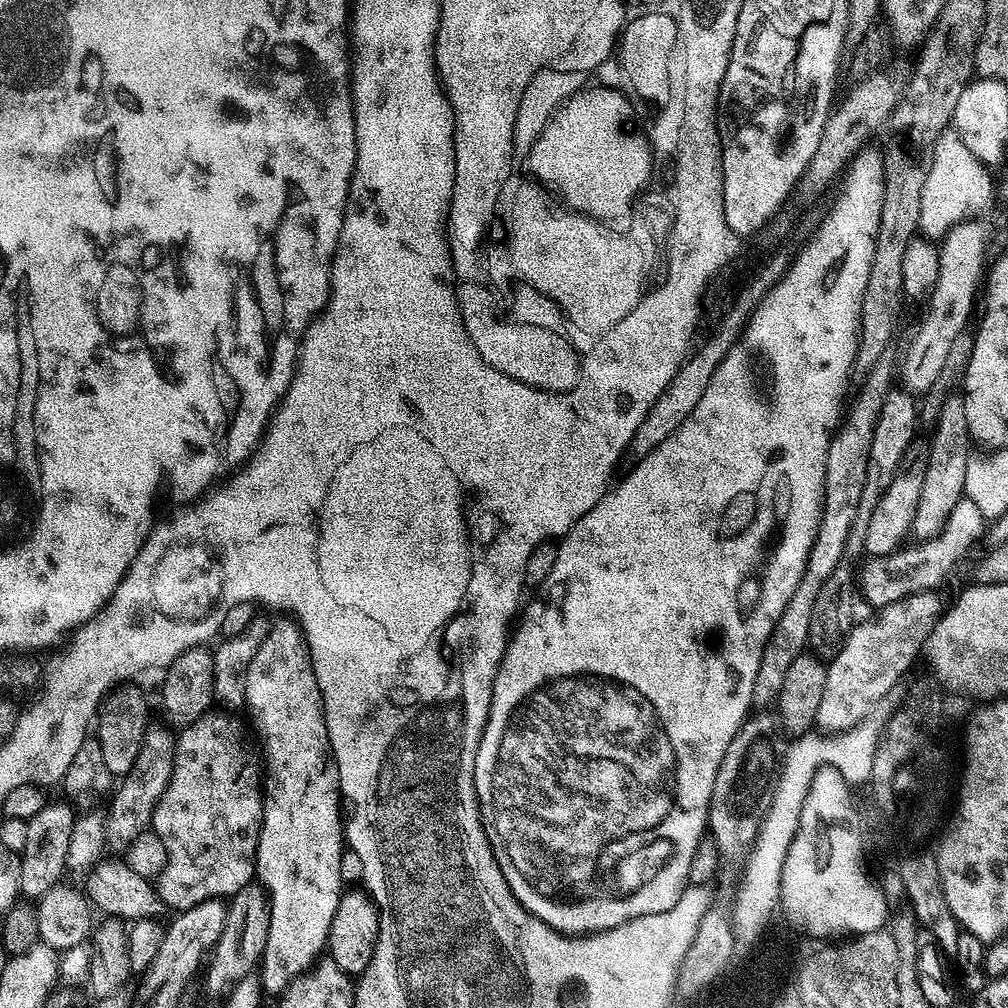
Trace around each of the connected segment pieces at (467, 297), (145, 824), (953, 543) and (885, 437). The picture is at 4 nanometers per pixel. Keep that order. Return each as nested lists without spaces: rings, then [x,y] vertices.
[[[468,284],[468,288],[456,289],[456,298],[468,341],[482,355],[485,367],[496,369],[514,381],[543,392],[568,392],[576,386],[580,379],[581,357],[578,352],[576,354],[569,337],[548,324],[517,329],[509,323],[498,322],[491,296],[484,296],[484,292],[480,292],[480,288],[472,288],[472,284]]]
[[[149,723],[148,729],[142,734],[142,748],[138,750],[138,758],[134,758],[134,766],[130,766],[128,773],[115,785],[111,793],[112,806],[106,810],[109,849],[127,850],[130,842],[138,838],[138,834],[149,831],[154,810],[174,770],[177,733],[167,723],[164,724]]]
[[[964,497],[954,506],[946,526],[936,538],[913,544],[910,548],[899,549],[891,555],[867,557],[856,574],[861,599],[865,599],[873,608],[881,608],[914,593],[937,589],[938,584],[953,570],[972,542],[983,534],[984,524],[986,518],[979,507],[968,497]]]
[[[893,390],[882,404],[882,414],[878,416],[874,428],[874,442],[870,446],[870,458],[866,466],[866,486],[862,486],[862,498],[858,502],[856,517],[852,520],[848,541],[844,547],[849,557],[865,555],[864,543],[866,530],[870,527],[870,514],[874,506],[878,506],[878,498],[882,498],[886,486],[890,486],[905,450],[917,439],[916,424],[918,425],[917,401],[904,390]]]

